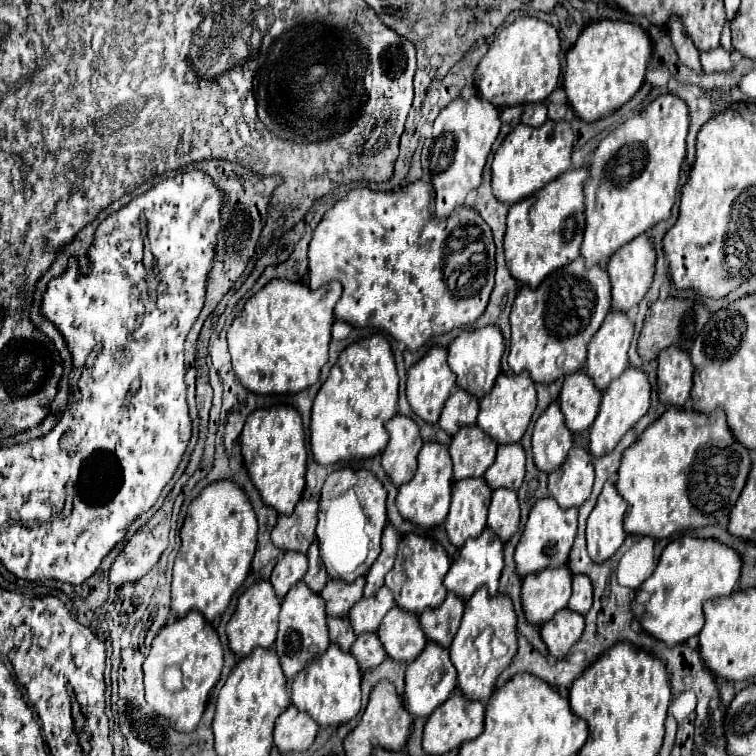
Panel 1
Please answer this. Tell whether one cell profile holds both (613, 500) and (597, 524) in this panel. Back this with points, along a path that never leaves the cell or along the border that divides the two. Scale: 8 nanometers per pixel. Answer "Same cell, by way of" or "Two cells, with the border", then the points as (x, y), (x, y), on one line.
Same cell, by way of (607, 513)

